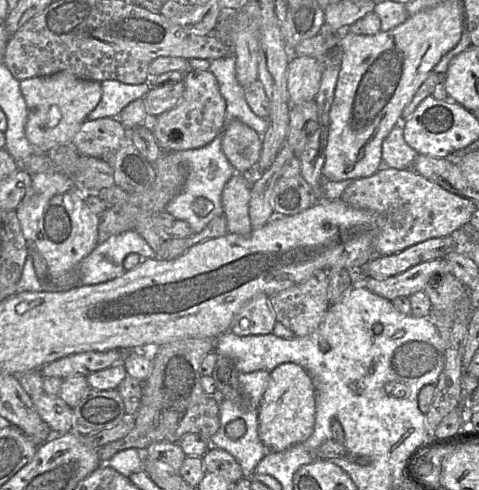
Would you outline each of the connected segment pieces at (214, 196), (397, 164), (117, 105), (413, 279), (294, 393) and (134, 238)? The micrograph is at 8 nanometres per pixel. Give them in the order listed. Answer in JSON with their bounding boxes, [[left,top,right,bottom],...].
[[165,131,237,233],[382,122,418,169],[86,80,152,120],[353,259,450,301],[258,363,315,452],[79,230,157,286]]

